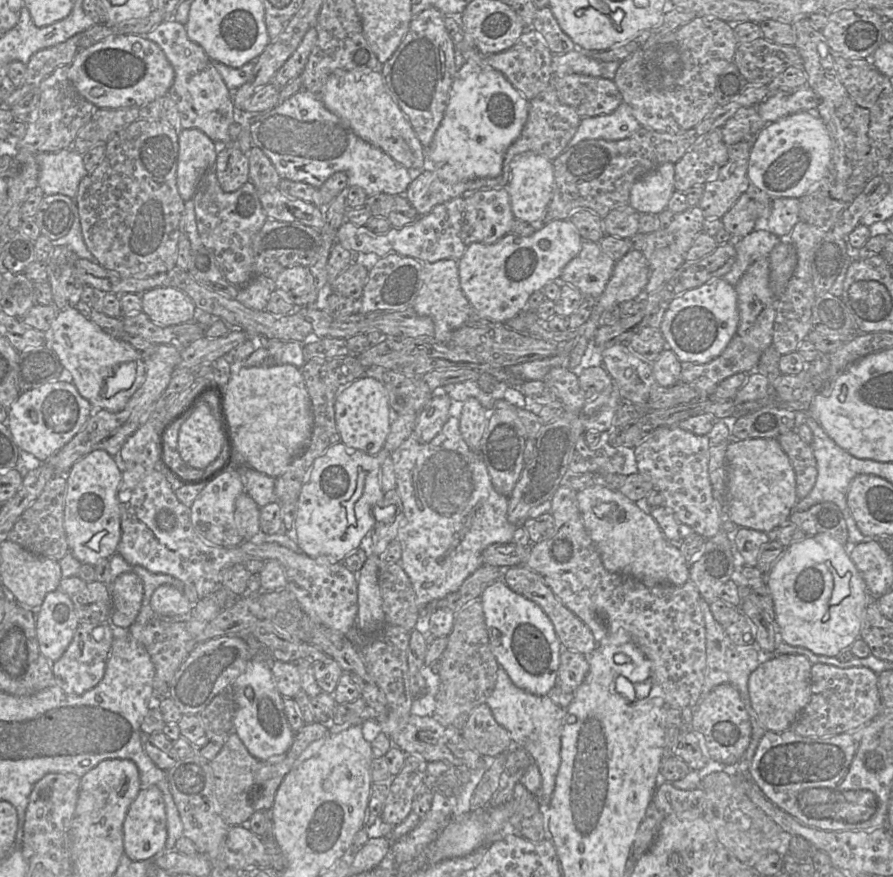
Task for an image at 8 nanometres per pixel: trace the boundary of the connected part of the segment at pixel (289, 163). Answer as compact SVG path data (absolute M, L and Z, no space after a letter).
M303 88L268 112L260 113L265 114L249 126L252 143L270 159L281 179L304 182L318 189L334 173L343 171L348 177L348 187L360 187L367 196L404 195L413 180L407 168L381 149L358 137L349 125L324 106L320 96Z

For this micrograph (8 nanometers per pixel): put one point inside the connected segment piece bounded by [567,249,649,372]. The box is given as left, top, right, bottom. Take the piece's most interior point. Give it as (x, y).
(630, 274)

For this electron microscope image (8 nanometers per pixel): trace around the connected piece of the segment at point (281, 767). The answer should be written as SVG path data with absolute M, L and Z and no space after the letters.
M313 722L305 724L295 733L293 743L282 759L261 761L253 757L235 732L227 740L216 757L210 761L215 777L215 792L220 805L220 814L229 826L249 821L255 812L272 809L276 792L284 777L291 771L301 753L314 741L330 734L327 726Z

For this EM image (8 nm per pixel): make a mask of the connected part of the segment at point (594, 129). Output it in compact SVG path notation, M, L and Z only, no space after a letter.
M622 102L612 113L581 118L580 124L567 146L583 140L621 140L629 137L641 127L632 115L629 106Z

